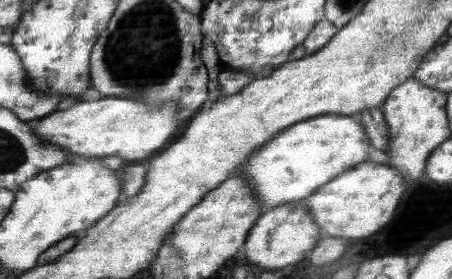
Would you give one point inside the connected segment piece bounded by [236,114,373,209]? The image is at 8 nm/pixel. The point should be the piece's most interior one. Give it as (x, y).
(292, 167)

